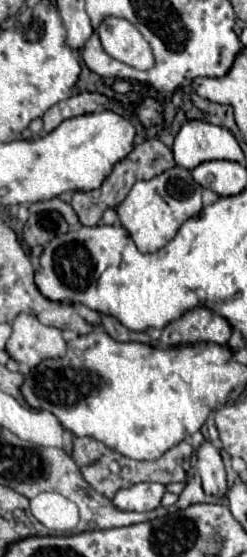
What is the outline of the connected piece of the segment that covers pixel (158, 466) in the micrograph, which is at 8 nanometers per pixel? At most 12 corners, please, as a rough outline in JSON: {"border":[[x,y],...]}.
{"border":[[187,440],[159,460],[139,462],[107,452],[83,478],[103,496],[139,482],[183,482]]}

